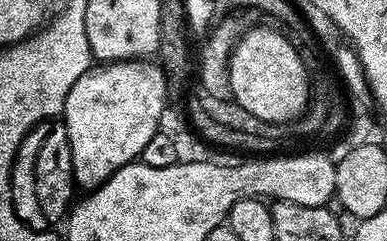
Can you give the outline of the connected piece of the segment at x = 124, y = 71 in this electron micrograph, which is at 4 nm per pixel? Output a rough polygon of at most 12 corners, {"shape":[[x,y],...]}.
{"shape":[[157,62],[84,72],[64,112],[75,184],[135,162],[167,104]]}

